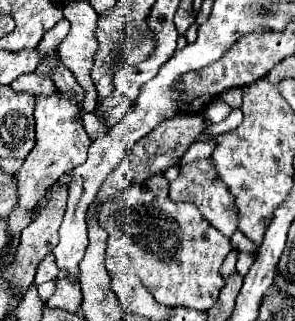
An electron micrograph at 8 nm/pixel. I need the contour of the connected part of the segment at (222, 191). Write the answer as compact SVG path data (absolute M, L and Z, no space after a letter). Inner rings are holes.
M211 158L199 159L191 164L185 164L181 168L179 176L169 184L169 198L173 202L195 204L199 208L201 216L227 238L231 238L231 234L237 230L237 208L233 204L231 194L225 188L225 183L219 178Z

